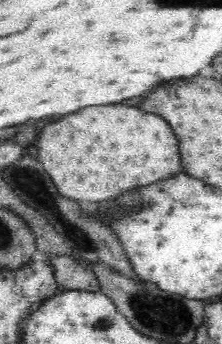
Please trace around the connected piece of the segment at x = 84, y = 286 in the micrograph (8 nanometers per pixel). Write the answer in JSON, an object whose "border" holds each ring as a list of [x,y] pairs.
{"border":[[[67,255],[48,256],[54,264],[56,280],[61,291],[88,290],[101,291],[97,276],[82,264]]]}

